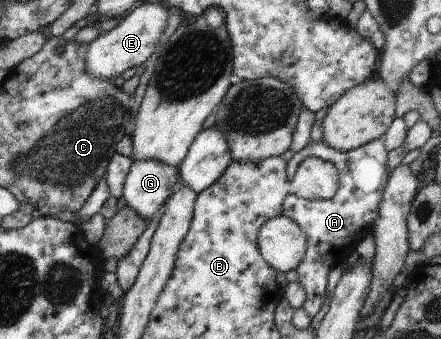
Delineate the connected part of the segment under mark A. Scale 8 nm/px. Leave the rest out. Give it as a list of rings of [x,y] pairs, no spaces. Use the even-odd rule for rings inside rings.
[[[310,139],[309,143],[301,151],[295,152],[286,163],[286,177],[289,181],[294,178],[301,161],[311,157],[333,163],[340,179],[339,189],[330,200],[306,200],[295,194],[287,194],[282,205],[282,214],[292,219],[306,235],[308,246],[303,261],[295,270],[298,275],[296,281],[306,293],[302,308],[309,317],[315,317],[325,301],[329,271],[349,256],[350,247],[355,247],[365,234],[374,238],[372,229],[378,217],[378,205],[390,177],[387,153],[381,139],[346,152],[336,150],[323,140],[316,142]]]

